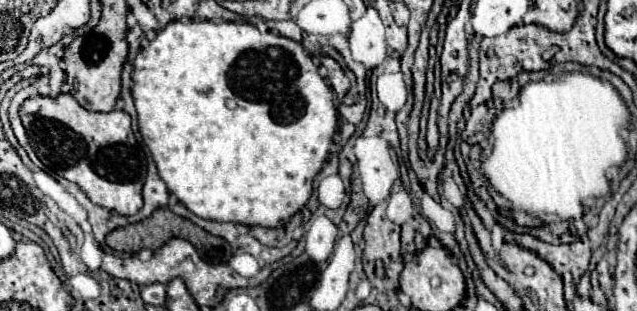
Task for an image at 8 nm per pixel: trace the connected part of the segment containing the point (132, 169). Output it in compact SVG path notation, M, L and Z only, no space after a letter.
M59 94L57 98L27 98L21 106L21 120L31 148L47 172L79 184L91 202L121 216L141 210L147 160L135 140L127 112L89 112L71 94Z

